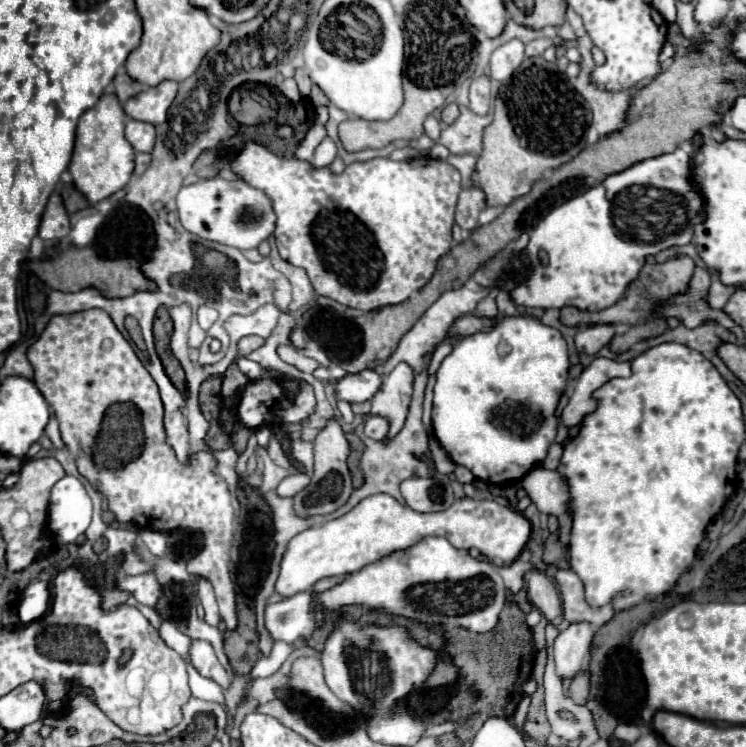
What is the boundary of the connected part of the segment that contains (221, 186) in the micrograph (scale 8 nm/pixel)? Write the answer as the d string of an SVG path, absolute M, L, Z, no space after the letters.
M220 176L184 186L178 194L178 214L188 232L238 250L258 248L258 244L268 240L276 228L272 202L262 190L246 184L244 180L230 182Z

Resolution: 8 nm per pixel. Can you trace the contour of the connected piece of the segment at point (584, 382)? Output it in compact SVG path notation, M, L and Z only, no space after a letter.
M594 358L588 368L582 370L574 384L572 398L568 406L562 410L562 424L564 426L578 426L584 416L594 412L598 400L594 392L612 378L630 376L630 362L616 362L608 358Z

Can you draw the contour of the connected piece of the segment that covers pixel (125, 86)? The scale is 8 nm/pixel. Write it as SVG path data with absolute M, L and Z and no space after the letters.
M116 74L116 78L114 78L114 92L120 98L120 102L126 102L130 96L136 96L142 90L144 90L144 86L138 84L136 80L130 80L128 74Z

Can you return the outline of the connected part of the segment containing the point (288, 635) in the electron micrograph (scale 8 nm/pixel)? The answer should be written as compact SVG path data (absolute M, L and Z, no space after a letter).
M310 592L294 594L282 602L266 608L266 628L274 640L296 642L298 638L310 640L312 632L322 626L324 614L316 608L310 610Z

